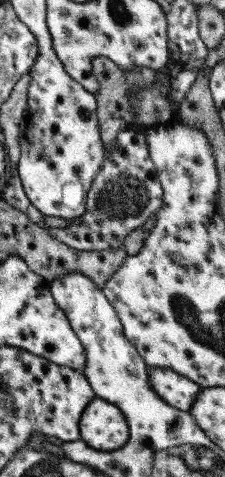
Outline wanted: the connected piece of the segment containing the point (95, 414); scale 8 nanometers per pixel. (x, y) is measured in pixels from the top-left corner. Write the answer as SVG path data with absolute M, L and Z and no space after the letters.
M96 397L82 410L78 427L80 440L100 453L118 449L128 439L128 425L121 411Z

